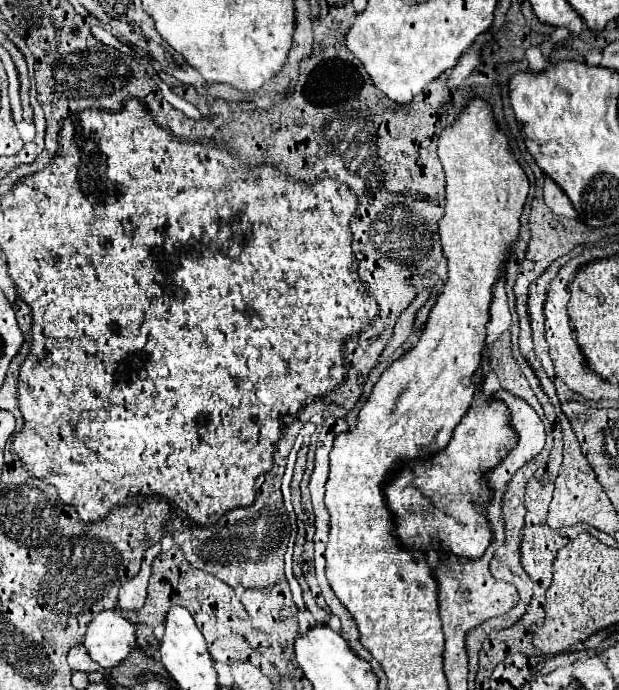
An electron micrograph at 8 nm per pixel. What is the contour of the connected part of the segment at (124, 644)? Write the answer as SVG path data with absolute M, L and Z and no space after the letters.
M100 611L86 629L84 647L104 669L112 669L136 647L134 625L116 611Z

